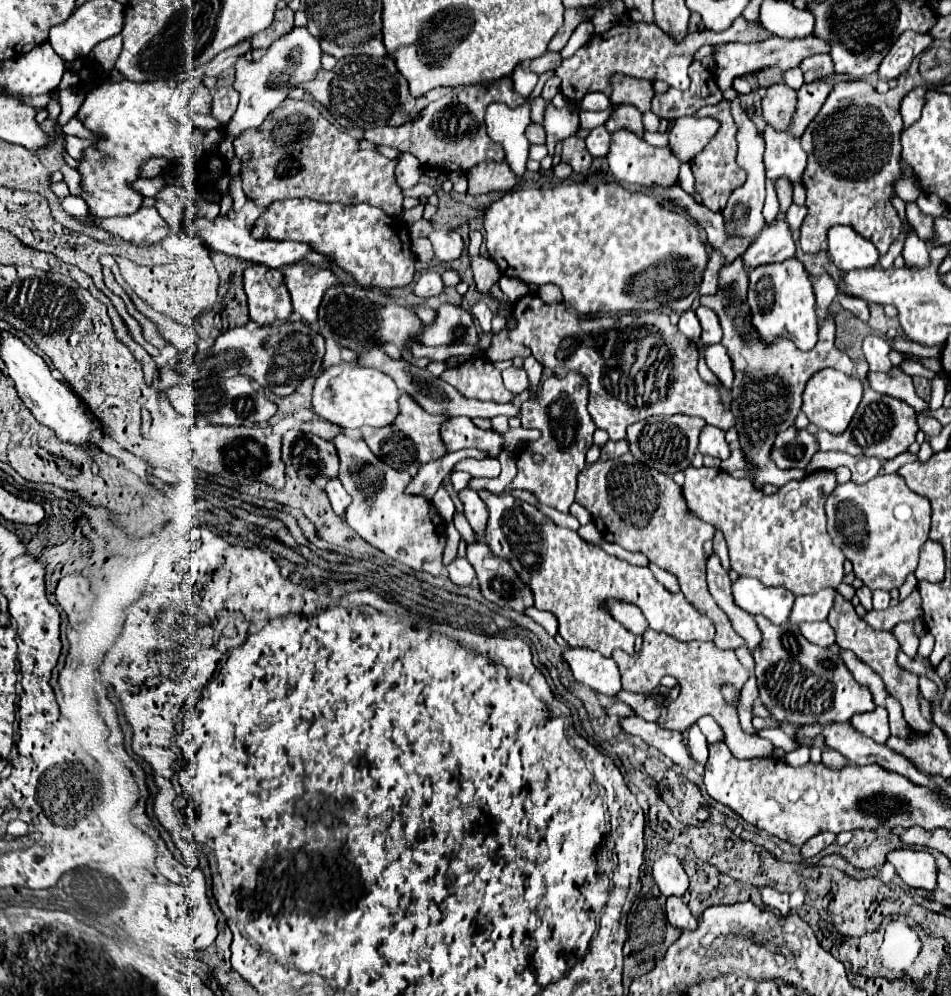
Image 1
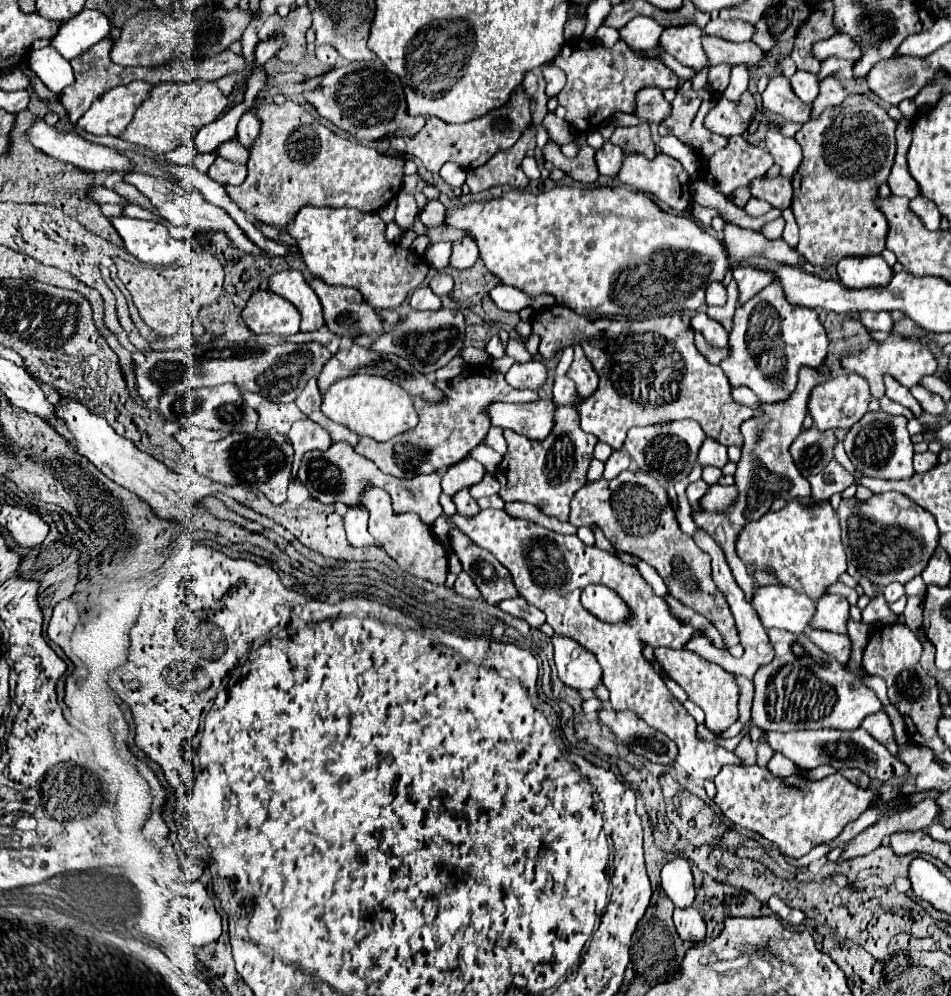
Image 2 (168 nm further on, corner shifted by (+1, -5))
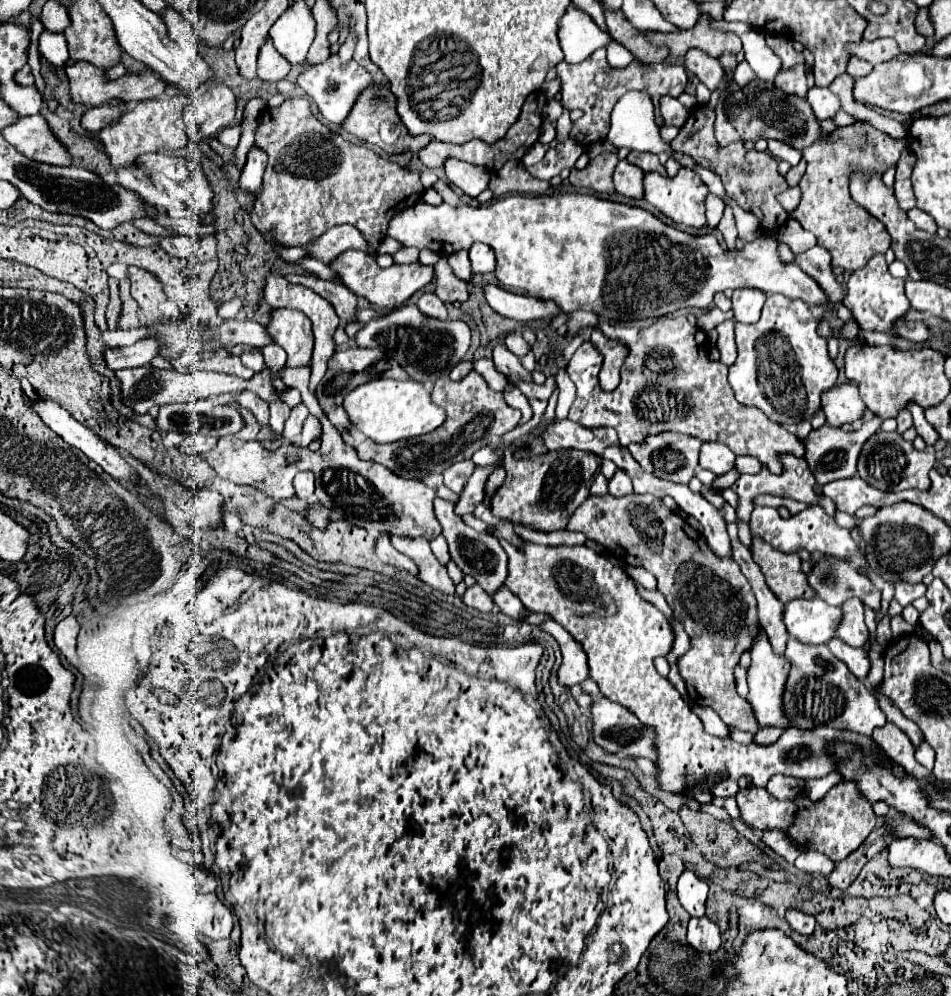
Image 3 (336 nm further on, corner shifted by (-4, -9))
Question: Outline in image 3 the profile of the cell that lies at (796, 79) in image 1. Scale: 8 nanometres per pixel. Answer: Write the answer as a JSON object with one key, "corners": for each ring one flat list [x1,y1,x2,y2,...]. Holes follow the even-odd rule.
{"corners":[[812,87,808,91,808,101,820,121,834,119,834,115,840,111,840,101,834,97,834,93,830,93,828,87]]}

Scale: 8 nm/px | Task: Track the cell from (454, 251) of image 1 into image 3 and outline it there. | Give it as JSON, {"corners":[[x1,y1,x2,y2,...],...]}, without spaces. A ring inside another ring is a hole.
{"corners":[[474,243,470,247,470,261,472,261,474,273,490,273,496,269,494,251,482,243]]}

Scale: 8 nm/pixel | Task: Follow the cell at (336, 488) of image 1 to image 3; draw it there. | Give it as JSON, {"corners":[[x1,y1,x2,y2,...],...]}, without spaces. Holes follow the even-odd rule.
{"corners":[[382,535,376,543,376,555,380,557,382,563,388,563,388,565,394,565,394,567,400,567,400,569,406,569,410,575,418,575,418,567,416,563,402,555,400,551,396,551,392,545,390,545,390,539,386,535]]}

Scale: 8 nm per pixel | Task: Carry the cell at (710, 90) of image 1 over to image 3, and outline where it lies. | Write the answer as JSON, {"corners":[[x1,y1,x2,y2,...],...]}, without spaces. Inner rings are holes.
{"corners":[[706,105,692,109,688,121,682,125,678,137,670,145,676,151,688,155,696,165,706,167,706,169,714,171,716,175,720,175,728,199,736,201,744,211,754,213,760,221,762,231,766,231,766,233,778,231,788,219,788,213,776,201,776,195,788,189,786,179,778,173,778,161,770,153,758,153,754,149,752,151,744,149,742,141,734,141,734,143,726,145,724,149,718,149,718,141,714,137,714,119,716,119,714,111,708,109]]}

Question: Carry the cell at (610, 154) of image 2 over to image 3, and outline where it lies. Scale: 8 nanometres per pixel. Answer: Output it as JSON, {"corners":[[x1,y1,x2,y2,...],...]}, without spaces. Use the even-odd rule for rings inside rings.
{"corners":[[620,161,614,169,614,185,616,191,630,199,642,199,642,177,640,169,628,161]]}

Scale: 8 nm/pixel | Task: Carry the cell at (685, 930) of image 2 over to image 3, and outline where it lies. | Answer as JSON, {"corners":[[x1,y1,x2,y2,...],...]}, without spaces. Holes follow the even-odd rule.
{"corners":[[692,917,688,923,688,941,696,951,714,953,722,945,720,929,708,917]]}

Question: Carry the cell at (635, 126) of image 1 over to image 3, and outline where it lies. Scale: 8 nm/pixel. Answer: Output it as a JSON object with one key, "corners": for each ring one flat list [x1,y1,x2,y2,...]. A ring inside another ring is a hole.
{"corners":[[630,153,628,155,628,161,632,165,638,165,644,173,656,171,660,175,666,175,666,169,662,167,662,163,658,161,658,155,654,155,654,153]]}

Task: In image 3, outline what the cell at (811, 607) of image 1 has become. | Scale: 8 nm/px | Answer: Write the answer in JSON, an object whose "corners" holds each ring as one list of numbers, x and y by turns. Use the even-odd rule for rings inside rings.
{"corners":[[852,597,844,605,844,617,838,627,838,639,848,643,850,647,864,647,870,633,864,623,864,603,858,597]]}

